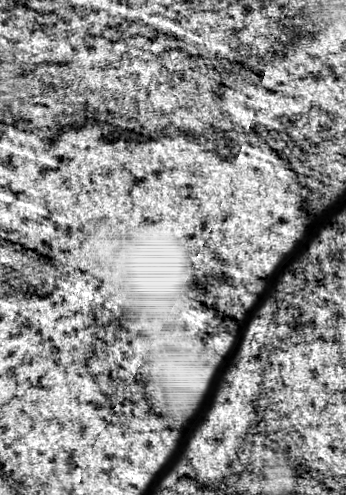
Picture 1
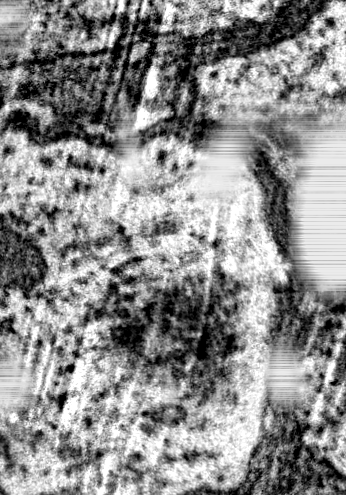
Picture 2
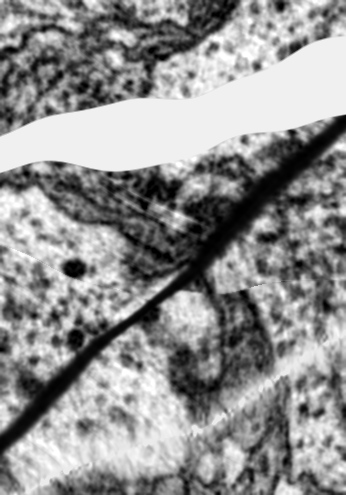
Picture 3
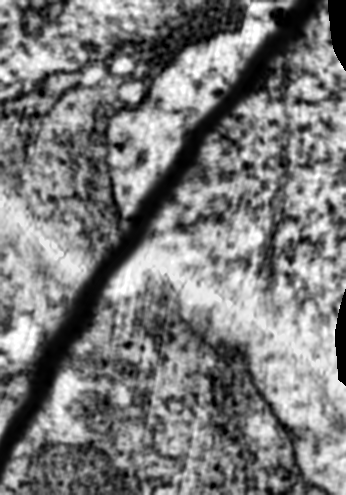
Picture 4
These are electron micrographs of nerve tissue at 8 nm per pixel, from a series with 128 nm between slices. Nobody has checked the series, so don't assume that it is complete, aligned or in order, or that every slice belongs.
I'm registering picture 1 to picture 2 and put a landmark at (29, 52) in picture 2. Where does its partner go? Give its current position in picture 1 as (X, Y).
(27, 71)

